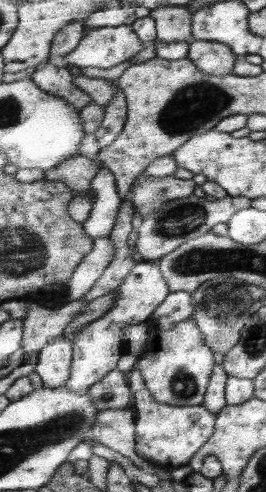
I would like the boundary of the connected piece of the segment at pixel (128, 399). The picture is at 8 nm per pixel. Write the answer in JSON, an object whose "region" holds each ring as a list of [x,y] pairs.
{"region":[[[114,370],[105,380],[89,390],[100,412],[110,409],[126,409],[134,405],[135,394],[129,376],[122,370]]]}

